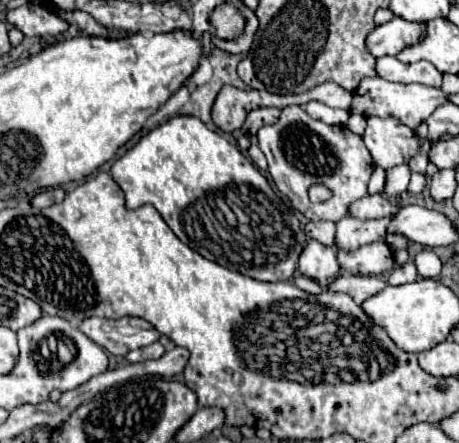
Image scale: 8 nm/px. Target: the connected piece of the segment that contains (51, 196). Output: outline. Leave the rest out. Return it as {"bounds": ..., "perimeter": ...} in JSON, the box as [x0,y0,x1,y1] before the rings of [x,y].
{"bounds":[31,189,67,207],"perimeter":[[[45,189],[33,197],[31,205],[33,207],[51,207],[53,203],[61,203],[65,199],[65,195],[67,195],[65,189]]]}

